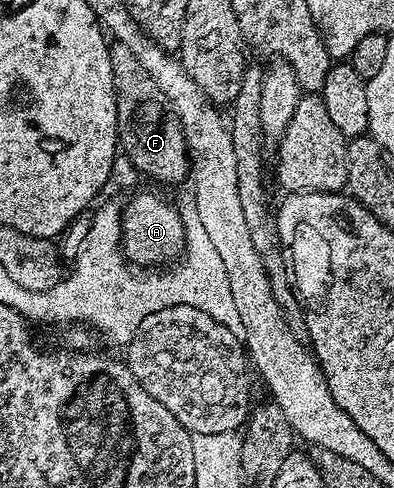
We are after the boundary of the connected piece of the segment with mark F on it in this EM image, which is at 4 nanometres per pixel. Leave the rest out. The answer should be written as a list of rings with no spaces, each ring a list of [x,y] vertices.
[[[111,43],[110,61],[121,155],[130,159],[130,164],[136,171],[143,172],[162,184],[178,184],[182,179],[185,181],[190,175],[190,154],[178,117],[158,109],[167,107],[165,94],[160,86],[156,86],[156,82],[152,82],[148,70],[140,66],[136,54],[132,54],[128,46]]]

